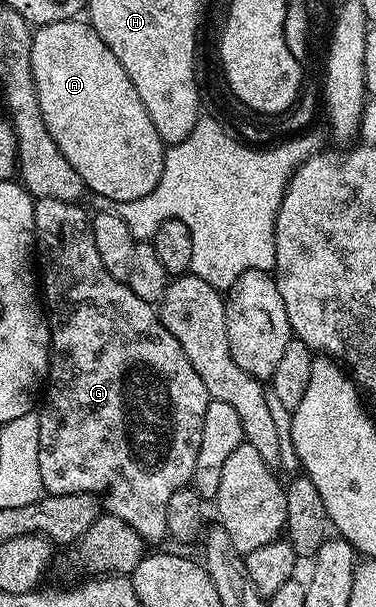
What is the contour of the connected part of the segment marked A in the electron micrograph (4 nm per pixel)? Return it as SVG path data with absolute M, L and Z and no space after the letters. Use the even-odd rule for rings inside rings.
M83 19L58 21L38 26L31 35L31 74L35 83L35 94L53 143L69 159L69 167L81 175L84 186L94 196L110 201L132 201L149 195L161 179L165 146L133 87L133 79L125 75L125 67L117 63L117 55L97 35L93 26Z

